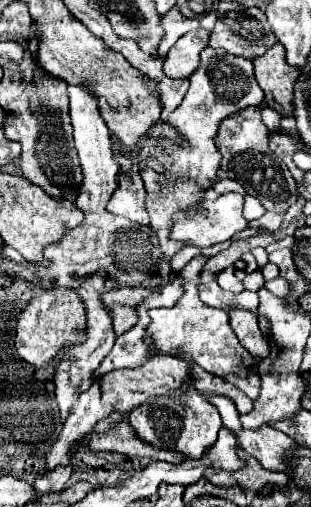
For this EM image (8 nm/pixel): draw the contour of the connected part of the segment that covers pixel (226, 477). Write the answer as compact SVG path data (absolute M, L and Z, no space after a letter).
M239 449L239 457L243 459L245 467L237 469L237 471L223 471L223 469L213 469L211 465L205 467L205 477L207 481L211 481L213 485L221 485L221 487L233 487L239 485L243 489L251 489L251 491L263 491L263 487L269 487L271 483L275 485L285 485L289 481L289 477L281 471L267 471L263 467L259 467L257 459L251 459L251 455L247 455L243 449Z

